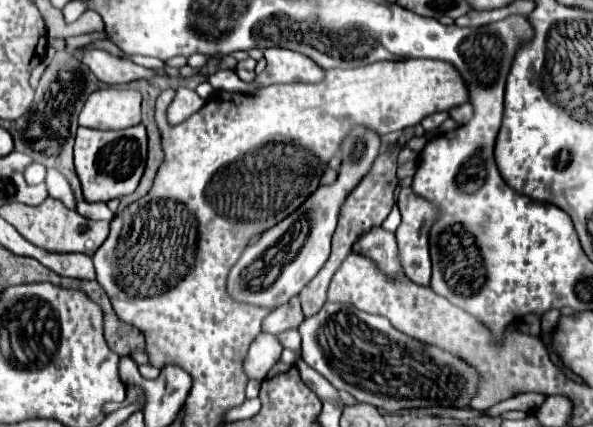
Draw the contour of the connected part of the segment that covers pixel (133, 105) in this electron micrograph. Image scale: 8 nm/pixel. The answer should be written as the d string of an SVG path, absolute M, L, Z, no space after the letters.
M98 89L80 111L80 125L94 129L126 129L140 123L140 93L134 89Z

